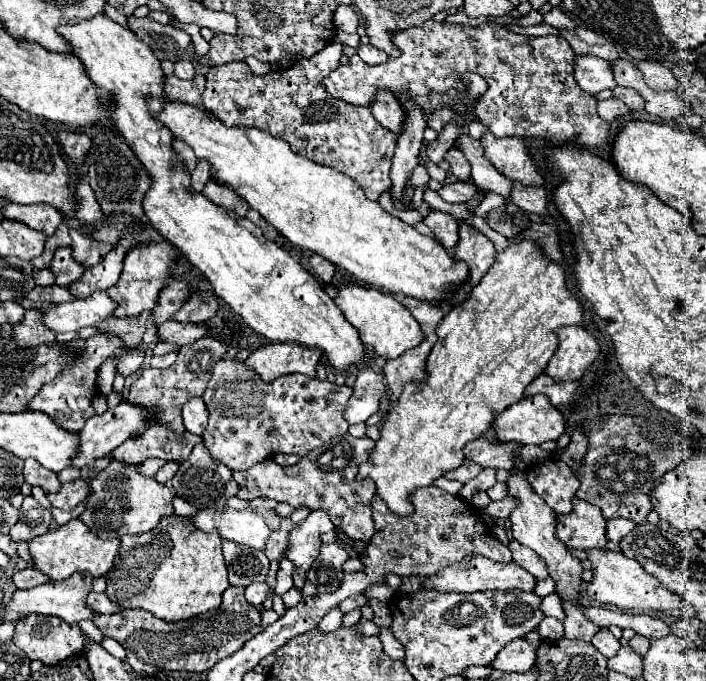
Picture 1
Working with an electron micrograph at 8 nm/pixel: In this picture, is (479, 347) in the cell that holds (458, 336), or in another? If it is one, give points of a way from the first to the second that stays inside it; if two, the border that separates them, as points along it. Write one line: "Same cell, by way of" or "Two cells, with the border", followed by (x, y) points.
Same cell, by way of (469, 340)

